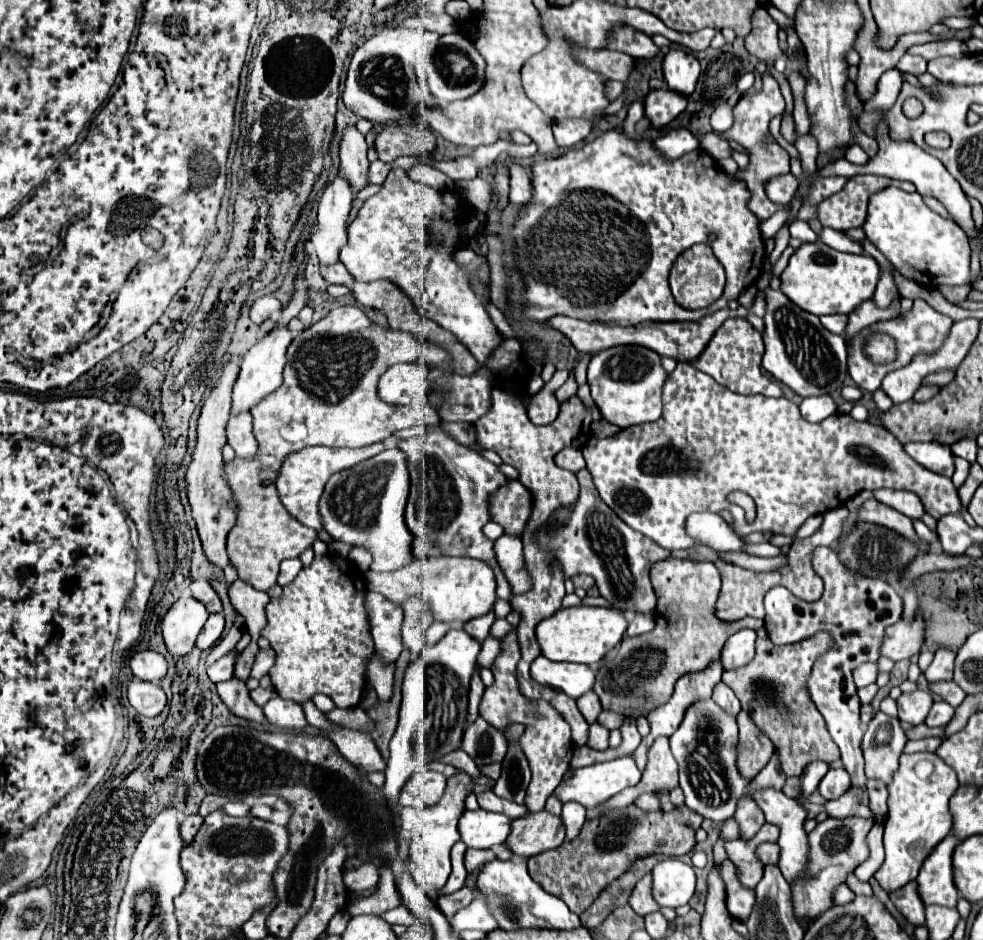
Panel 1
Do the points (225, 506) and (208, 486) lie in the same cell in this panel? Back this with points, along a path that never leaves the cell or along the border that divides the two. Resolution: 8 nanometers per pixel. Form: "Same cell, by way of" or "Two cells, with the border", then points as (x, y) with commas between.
Same cell, by way of (217, 495)

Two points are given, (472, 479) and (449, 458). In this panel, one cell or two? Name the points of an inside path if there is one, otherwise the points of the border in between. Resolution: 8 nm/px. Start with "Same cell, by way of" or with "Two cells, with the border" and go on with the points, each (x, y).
Same cell, by way of (465, 464)

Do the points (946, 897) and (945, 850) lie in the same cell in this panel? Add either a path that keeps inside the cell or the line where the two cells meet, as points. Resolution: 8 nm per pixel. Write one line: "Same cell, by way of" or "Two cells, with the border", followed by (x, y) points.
Same cell, by way of (946, 874)

